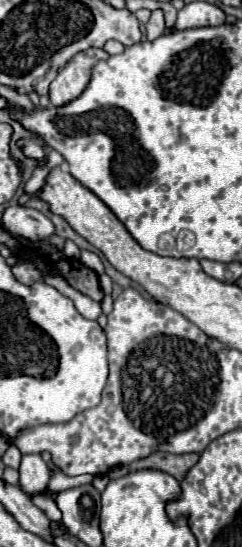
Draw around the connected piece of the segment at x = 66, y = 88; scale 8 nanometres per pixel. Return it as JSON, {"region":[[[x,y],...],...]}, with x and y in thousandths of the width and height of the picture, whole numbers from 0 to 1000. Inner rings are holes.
{"region":[[[360,90],[360,93],[318,97],[219,144],[211,163],[202,163],[211,188],[244,196],[302,185],[318,174],[335,174],[335,166],[368,152],[376,122],[401,112],[442,108],[442,104],[450,101],[426,90]]]}

